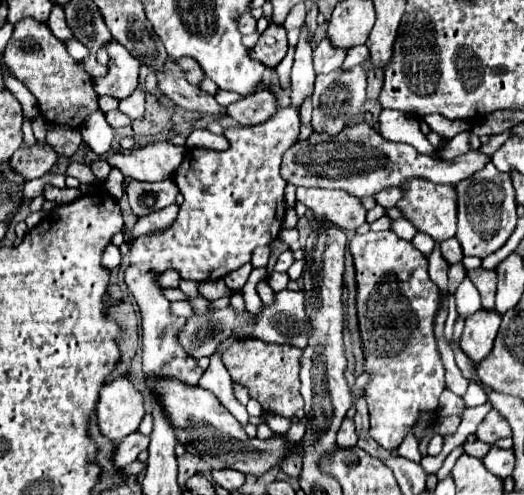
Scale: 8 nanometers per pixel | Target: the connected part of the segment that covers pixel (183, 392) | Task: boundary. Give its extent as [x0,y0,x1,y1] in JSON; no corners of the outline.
[151,381,305,475]

